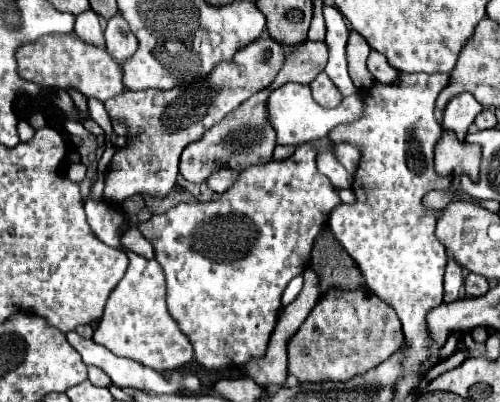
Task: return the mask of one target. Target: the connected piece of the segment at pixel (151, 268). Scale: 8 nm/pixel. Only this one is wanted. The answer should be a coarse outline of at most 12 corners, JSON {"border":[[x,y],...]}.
{"border":[[127,252],[93,340],[157,372],[193,358],[165,274]]}

